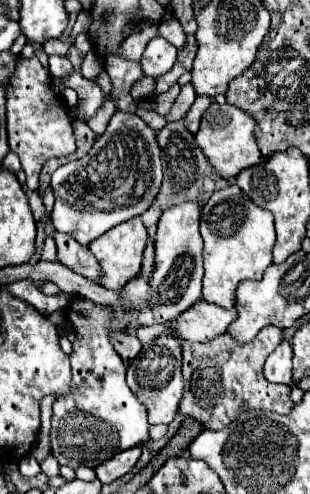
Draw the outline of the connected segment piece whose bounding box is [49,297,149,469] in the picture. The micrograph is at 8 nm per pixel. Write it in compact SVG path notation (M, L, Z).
M81 297L73 299L73 303L65 311L69 323L73 325L73 331L77 339L73 341L73 351L71 351L71 393L65 397L55 399L53 403L53 417L51 417L51 453L59 461L59 465L69 465L71 469L77 469L81 465L87 465L95 469L109 457L117 455L119 451L125 451L133 445L149 441L149 423L147 423L147 409L145 405L133 395L133 391L125 383L125 363L121 357L117 357L109 333L115 331L111 327L111 311L105 311Z

